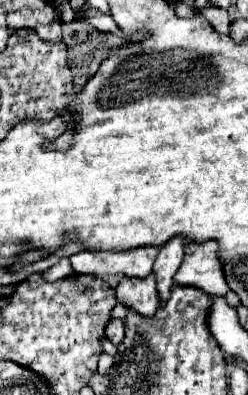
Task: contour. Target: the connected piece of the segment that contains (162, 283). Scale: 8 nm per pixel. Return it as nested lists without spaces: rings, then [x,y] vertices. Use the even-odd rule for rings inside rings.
[[[174,237],[172,241],[168,241],[168,245],[164,245],[164,249],[160,247],[160,253],[156,257],[154,275],[156,275],[158,295],[160,295],[160,307],[164,307],[168,297],[170,297],[170,289],[174,285],[172,277],[174,277],[176,269],[180,267],[180,261],[184,257],[184,245],[186,243],[182,241],[182,237]]]

